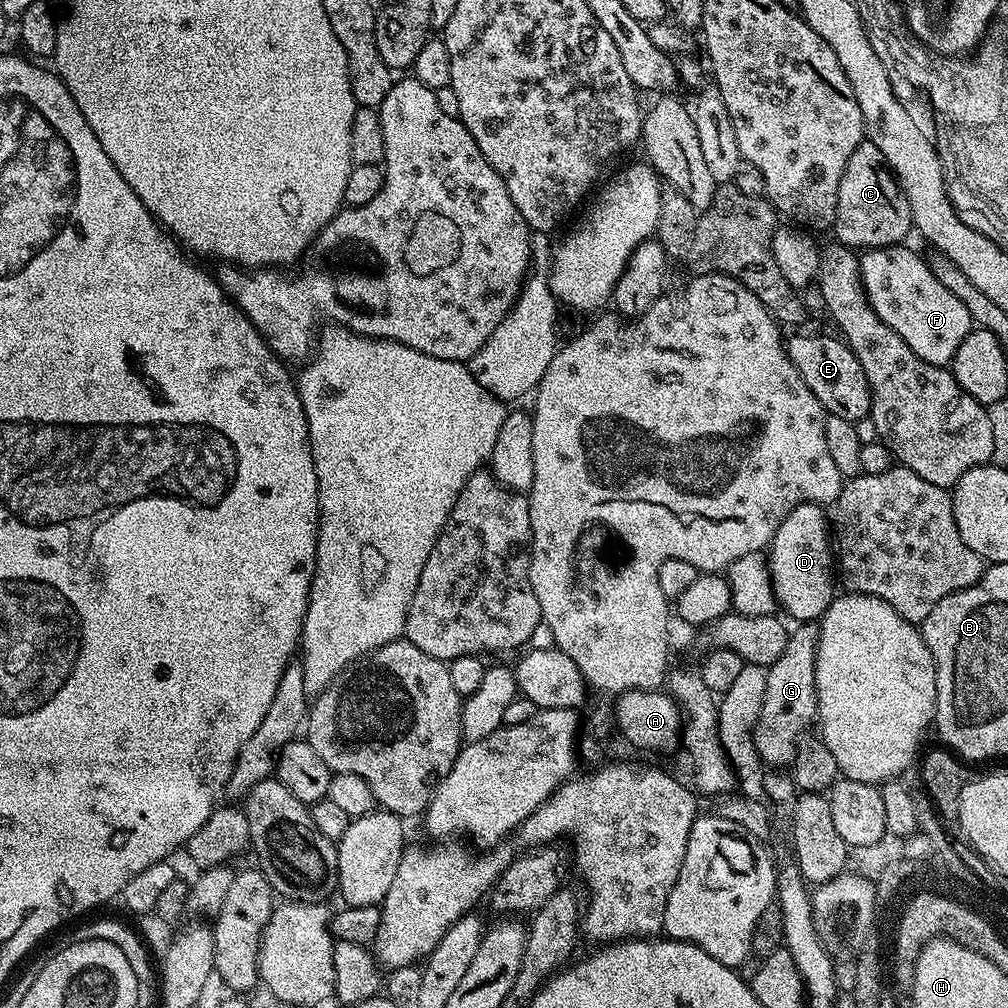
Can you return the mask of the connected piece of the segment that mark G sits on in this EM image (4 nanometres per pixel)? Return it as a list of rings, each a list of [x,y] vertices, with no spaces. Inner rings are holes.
[[[804,622],[796,627],[789,631],[782,658],[767,665],[765,697],[753,730],[754,746],[760,761],[772,770],[784,770],[791,765],[800,737],[805,731],[804,720],[816,720],[816,647],[820,633],[812,622]]]

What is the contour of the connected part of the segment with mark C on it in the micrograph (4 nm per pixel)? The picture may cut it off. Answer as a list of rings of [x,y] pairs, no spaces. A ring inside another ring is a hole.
[[[865,138],[850,154],[850,162],[838,186],[838,206],[834,225],[835,239],[853,250],[891,248],[899,245],[913,231],[910,206],[906,202],[900,182],[892,174],[886,158],[874,142]]]

